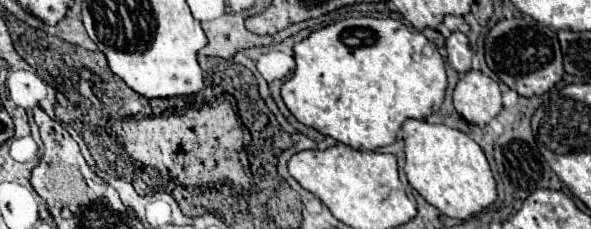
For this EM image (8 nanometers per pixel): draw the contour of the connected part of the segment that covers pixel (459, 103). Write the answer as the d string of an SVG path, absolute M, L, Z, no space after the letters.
M470 70L456 84L454 106L470 124L486 126L502 110L500 86L480 70Z

